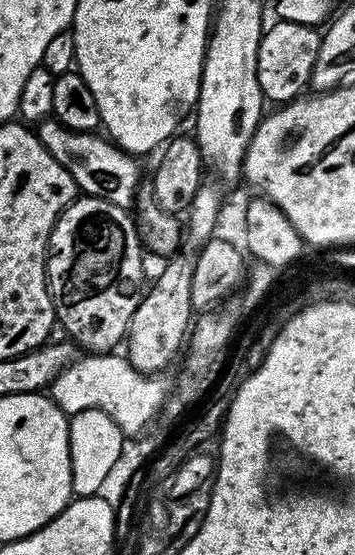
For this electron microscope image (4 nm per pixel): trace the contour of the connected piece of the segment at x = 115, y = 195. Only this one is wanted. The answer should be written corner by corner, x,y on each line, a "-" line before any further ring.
53,118
37,125
36,135
50,156
56,158
56,162
60,162
60,166
64,166
68,174
72,174
72,178
78,183
79,193
104,198
124,209
129,209
135,203
135,193
140,183
138,164
134,161
137,159
131,153
123,152
105,135
74,132

